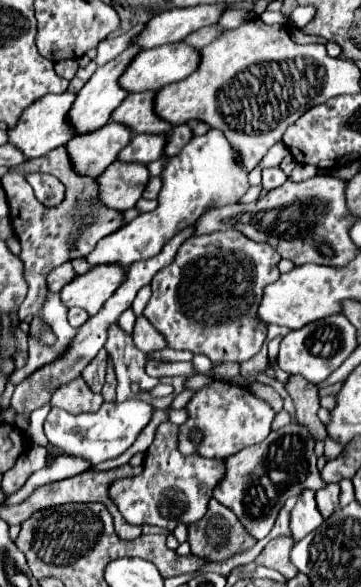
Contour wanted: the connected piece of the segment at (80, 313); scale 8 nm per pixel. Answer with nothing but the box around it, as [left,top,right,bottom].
[69,308,89,328]

